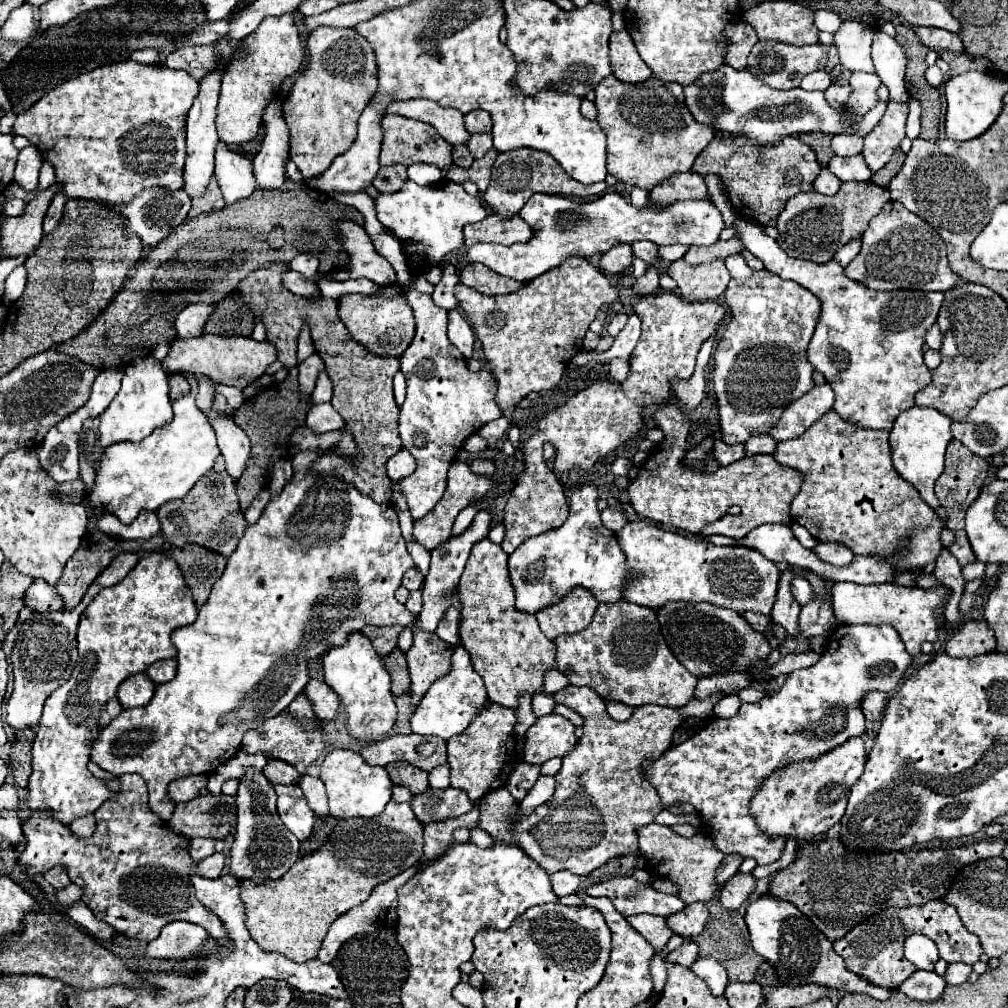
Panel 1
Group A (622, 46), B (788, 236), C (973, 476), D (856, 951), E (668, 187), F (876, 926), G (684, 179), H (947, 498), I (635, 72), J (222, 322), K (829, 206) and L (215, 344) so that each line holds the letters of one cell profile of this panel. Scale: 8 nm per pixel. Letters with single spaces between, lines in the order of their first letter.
A I
B K
C H
D F
E G
J
L

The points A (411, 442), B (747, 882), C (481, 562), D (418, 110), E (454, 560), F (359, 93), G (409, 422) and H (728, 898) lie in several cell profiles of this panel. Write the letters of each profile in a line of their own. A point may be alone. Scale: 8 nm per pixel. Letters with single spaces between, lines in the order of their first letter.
A G
B H
C
D
E
F

